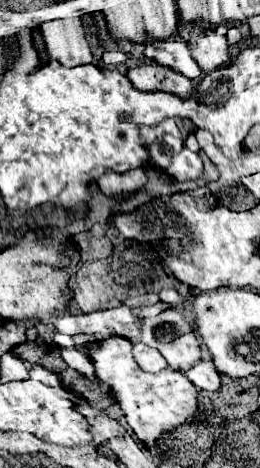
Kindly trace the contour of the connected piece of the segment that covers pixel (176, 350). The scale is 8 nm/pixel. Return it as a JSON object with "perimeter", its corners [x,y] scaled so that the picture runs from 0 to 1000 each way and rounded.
{"perimeter":[[[638,660],[600,677],[546,682],[538,729],[615,750],[646,784],[715,797],[769,771],[769,737],[738,699],[700,682],[677,660]]]}

